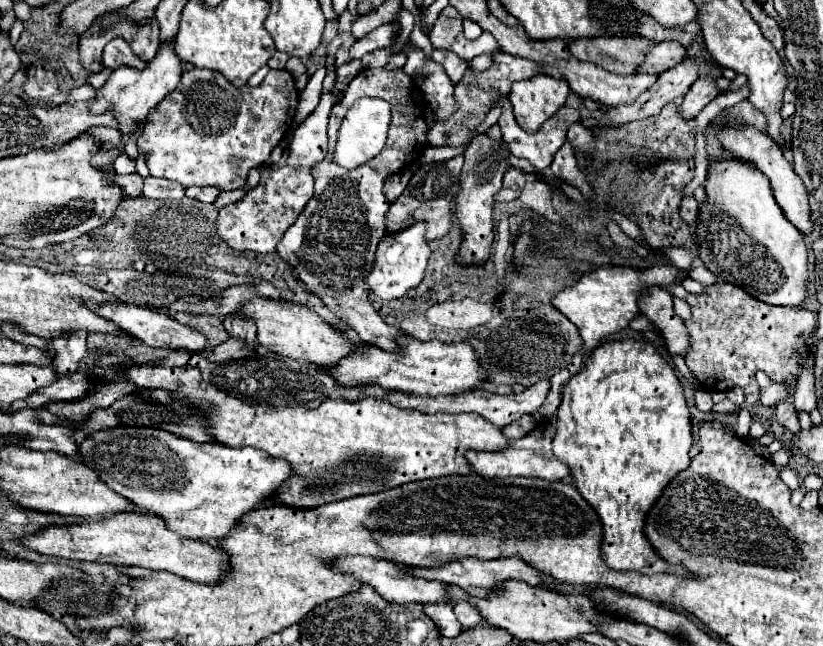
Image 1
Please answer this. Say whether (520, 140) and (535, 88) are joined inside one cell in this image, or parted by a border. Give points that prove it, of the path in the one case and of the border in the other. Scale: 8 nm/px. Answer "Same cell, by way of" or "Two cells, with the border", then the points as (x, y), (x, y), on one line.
Two cells, with the border (508, 96), (518, 125), (529, 134), (536, 133), (550, 117), (555, 116), (567, 103)

